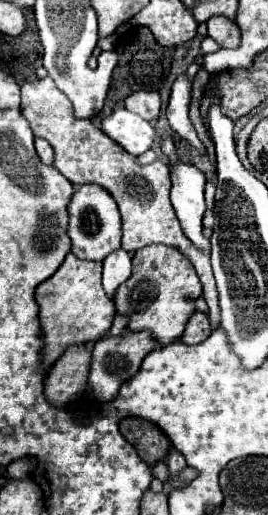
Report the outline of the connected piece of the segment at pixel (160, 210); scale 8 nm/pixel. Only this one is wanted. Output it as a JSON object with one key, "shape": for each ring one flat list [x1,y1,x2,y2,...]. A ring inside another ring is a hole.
{"shape":[[48,76,38,82,28,82,22,86,22,114,30,122,34,136,46,138,54,148,56,152,54,168,60,174,64,174,76,186,100,184,114,196,122,214,122,248,126,252,136,252,150,244,166,244,178,248,182,254,188,256,204,286,202,296,210,308,208,312,210,324,216,330,220,322,220,308,210,266,210,252,194,248,194,244,190,244,190,240,184,236,178,224,178,218,170,204,168,166,162,160,156,160,154,164,148,166,140,166,136,164,136,156,128,154,122,146,112,142,90,120,76,120,70,100,56,88,56,84]]}

